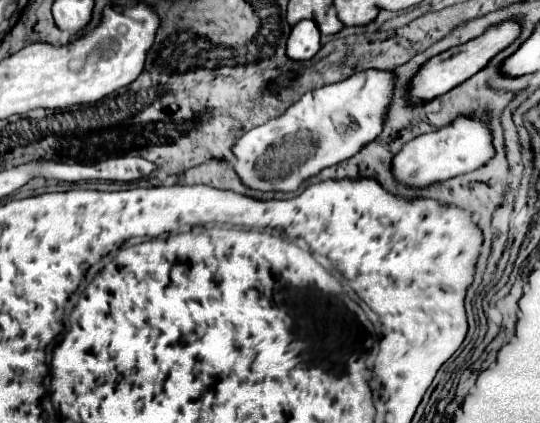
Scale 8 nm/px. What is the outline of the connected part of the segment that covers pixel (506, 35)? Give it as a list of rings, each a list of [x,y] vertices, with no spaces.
[[[508,19],[502,21],[498,25],[492,25],[486,29],[486,33],[482,33],[476,39],[470,39],[464,45],[452,47],[436,57],[432,57],[416,75],[416,79],[412,81],[412,89],[410,89],[410,97],[418,97],[420,101],[426,101],[430,97],[438,97],[450,89],[454,89],[456,85],[460,85],[462,81],[470,79],[472,75],[476,75],[478,71],[482,71],[500,51],[504,51],[508,45],[512,45],[522,33],[522,23],[516,19]]]

